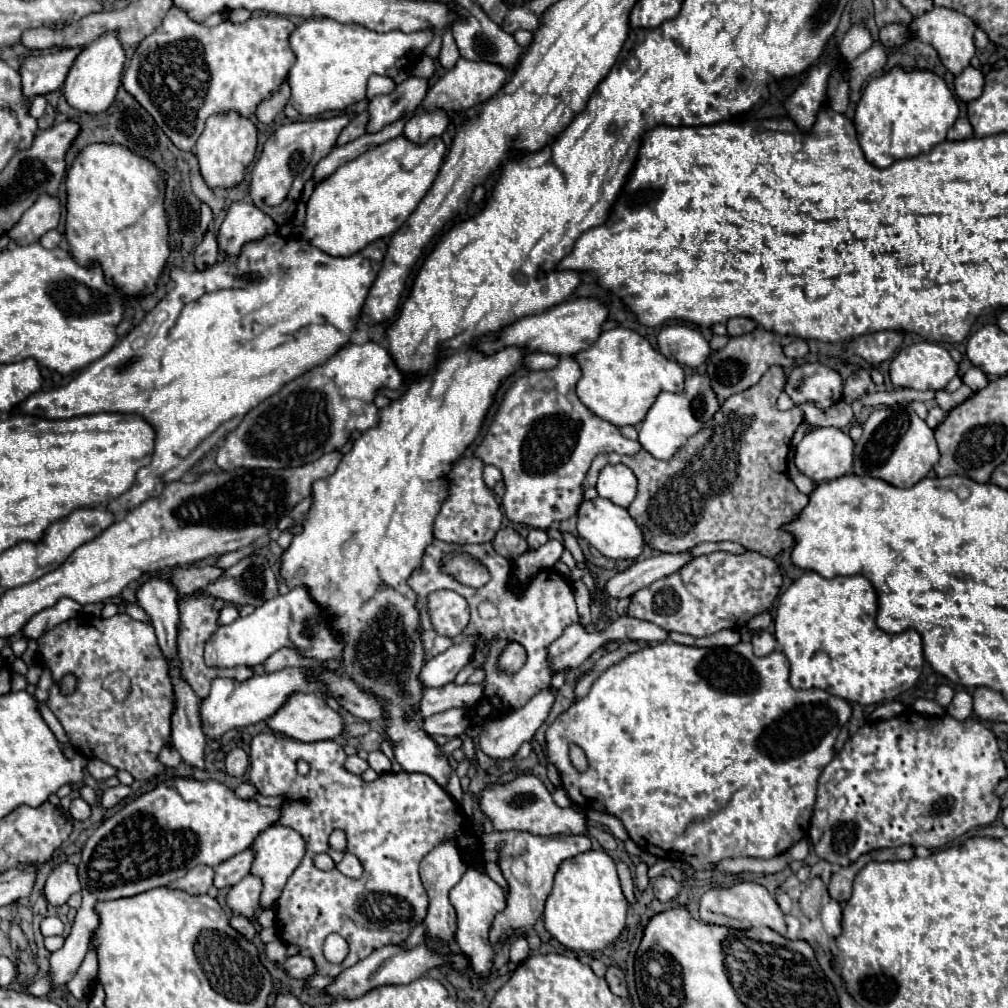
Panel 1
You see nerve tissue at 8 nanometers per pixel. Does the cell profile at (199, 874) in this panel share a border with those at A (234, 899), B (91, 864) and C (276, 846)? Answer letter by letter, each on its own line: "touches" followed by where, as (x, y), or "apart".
A: apart
B: touches (189, 870)
C: apart

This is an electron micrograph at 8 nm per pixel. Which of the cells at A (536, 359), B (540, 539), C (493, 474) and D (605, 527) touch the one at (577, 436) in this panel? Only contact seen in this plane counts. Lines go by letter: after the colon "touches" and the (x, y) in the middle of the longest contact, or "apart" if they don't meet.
A: touches (546, 369)
B: touches (538, 528)
C: touches (497, 467)
D: touches (578, 506)

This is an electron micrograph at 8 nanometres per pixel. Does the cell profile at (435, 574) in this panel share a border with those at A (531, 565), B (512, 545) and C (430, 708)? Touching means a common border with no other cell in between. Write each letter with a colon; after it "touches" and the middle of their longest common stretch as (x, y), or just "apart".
A: touches (534, 575)
B: touches (500, 554)
C: touches (484, 689)

